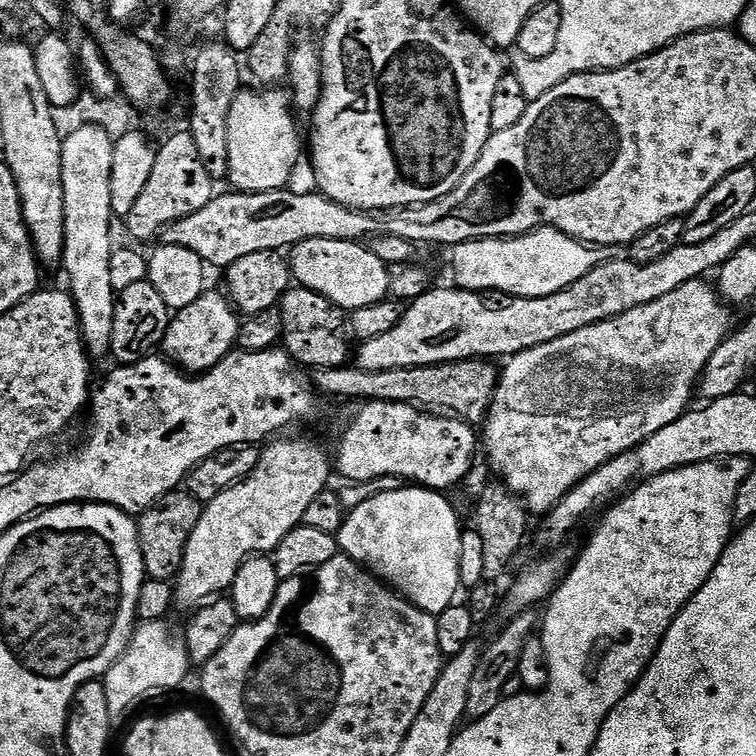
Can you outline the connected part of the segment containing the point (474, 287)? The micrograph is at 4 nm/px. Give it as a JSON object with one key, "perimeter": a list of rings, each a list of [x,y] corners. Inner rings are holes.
{"perimeter":[[[551,225],[526,235],[468,240],[453,247],[453,280],[465,291],[495,292],[518,297],[548,297],[582,279],[597,265],[621,257],[617,245],[587,246]]]}

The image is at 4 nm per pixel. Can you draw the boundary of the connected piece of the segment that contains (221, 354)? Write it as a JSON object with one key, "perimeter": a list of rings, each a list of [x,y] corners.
{"perimeter":[[[206,290],[198,302],[190,302],[190,306],[179,309],[168,324],[162,345],[163,355],[185,373],[209,372],[237,347],[242,316],[231,299],[220,292]]]}

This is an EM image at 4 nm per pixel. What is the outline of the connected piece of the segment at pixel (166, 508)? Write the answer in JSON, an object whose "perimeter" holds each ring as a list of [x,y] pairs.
{"perimeter":[[[177,490],[167,492],[157,504],[139,513],[136,533],[140,539],[142,562],[147,579],[172,582],[179,577],[186,554],[186,542],[190,542],[190,534],[194,534],[194,526],[198,526],[201,511],[201,501],[191,492]]]}

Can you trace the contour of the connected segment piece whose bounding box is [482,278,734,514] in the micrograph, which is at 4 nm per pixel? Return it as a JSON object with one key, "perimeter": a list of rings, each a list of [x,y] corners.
{"perimeter":[[[701,278],[686,282],[686,286],[678,286],[674,294],[666,294],[666,298],[658,298],[658,302],[650,302],[646,306],[638,306],[634,310],[626,310],[626,314],[618,314],[613,320],[594,322],[590,326],[582,326],[572,334],[562,334],[562,338],[554,338],[554,342],[542,342],[542,346],[534,346],[530,350],[522,350],[517,356],[511,357],[508,364],[499,373],[496,382],[496,393],[488,411],[488,418],[482,425],[482,448],[488,451],[488,460],[492,468],[501,476],[509,492],[515,492],[524,501],[529,513],[547,514],[582,483],[591,472],[597,472],[606,462],[623,452],[631,452],[643,442],[662,430],[662,426],[670,426],[685,412],[689,411],[692,392],[697,391],[700,375],[704,372],[706,362],[710,362],[710,354],[722,346],[722,342],[733,331],[732,316],[729,305],[722,299],[715,287],[708,285],[707,279]]]}

